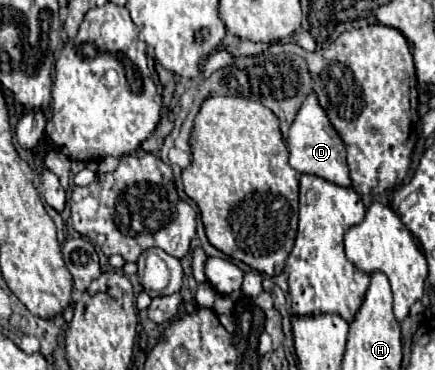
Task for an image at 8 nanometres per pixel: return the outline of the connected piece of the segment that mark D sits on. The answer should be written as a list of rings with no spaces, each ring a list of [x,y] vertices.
[[[315,94],[307,96],[307,100],[303,102],[301,110],[297,112],[295,122],[289,128],[289,166],[295,168],[301,174],[313,174],[319,178],[325,178],[333,184],[339,186],[351,186],[351,178],[349,178],[349,168],[347,168],[347,160],[345,160],[345,144],[339,138],[339,134],[333,130],[327,114],[323,112],[323,108],[319,106]]]

